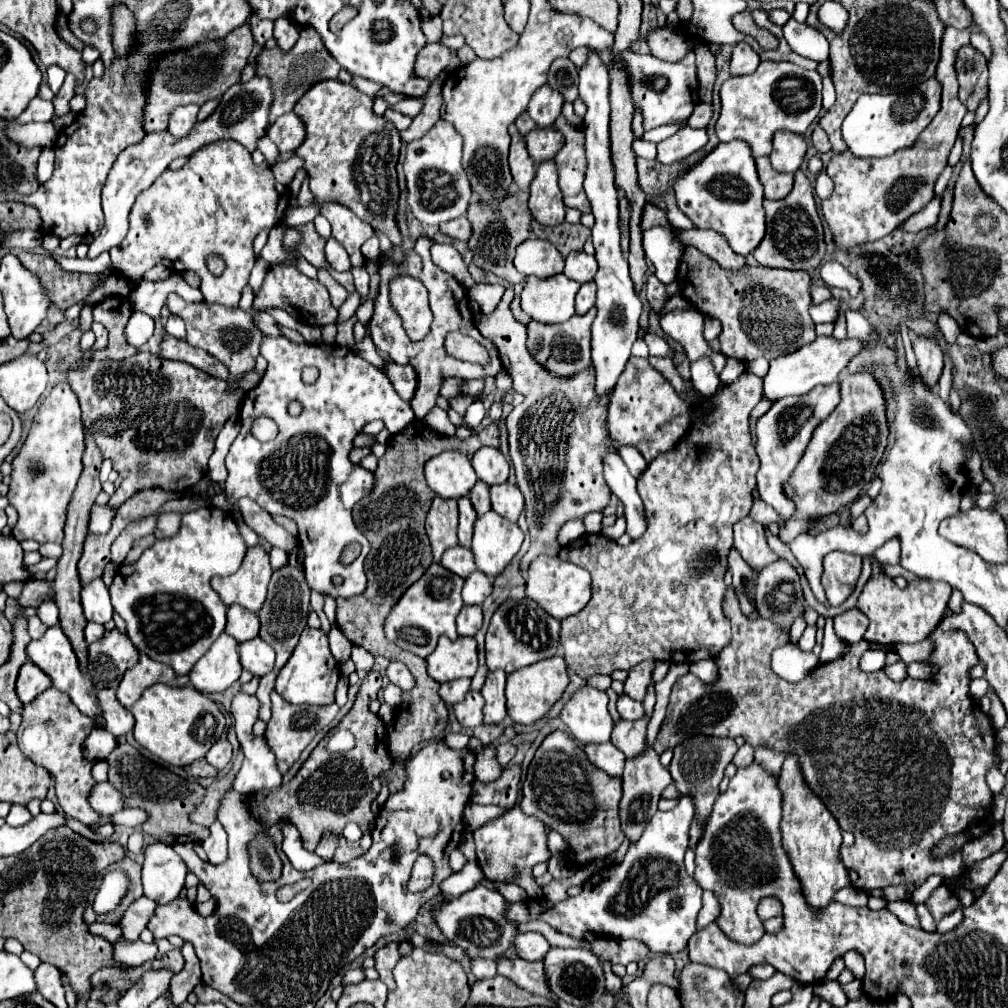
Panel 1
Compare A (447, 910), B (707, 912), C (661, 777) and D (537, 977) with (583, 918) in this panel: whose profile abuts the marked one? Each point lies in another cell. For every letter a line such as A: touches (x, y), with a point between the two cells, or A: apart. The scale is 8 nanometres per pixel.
A: touches (508, 919)
B: touches (699, 911)
C: touches (644, 827)
D: apart

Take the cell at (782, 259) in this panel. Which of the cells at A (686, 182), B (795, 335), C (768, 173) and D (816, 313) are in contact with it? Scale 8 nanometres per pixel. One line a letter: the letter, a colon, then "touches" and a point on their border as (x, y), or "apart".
A: touches (765, 226)
B: touches (786, 269)
C: touches (786, 195)
D: apart

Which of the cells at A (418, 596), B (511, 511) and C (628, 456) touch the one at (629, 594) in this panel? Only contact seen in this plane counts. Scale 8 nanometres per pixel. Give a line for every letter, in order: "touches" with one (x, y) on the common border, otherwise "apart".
A: apart
B: apart
C: touches (643, 470)

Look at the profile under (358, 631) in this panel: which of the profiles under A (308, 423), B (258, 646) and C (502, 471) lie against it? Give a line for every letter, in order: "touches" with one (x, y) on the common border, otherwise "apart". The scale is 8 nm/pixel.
A: touches (365, 537)
B: apart
C: touches (479, 449)

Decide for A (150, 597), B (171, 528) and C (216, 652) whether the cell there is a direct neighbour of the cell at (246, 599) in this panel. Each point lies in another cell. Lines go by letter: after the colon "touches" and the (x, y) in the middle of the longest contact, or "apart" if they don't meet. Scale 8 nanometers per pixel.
A: touches (223, 576)
B: apart
C: apart

